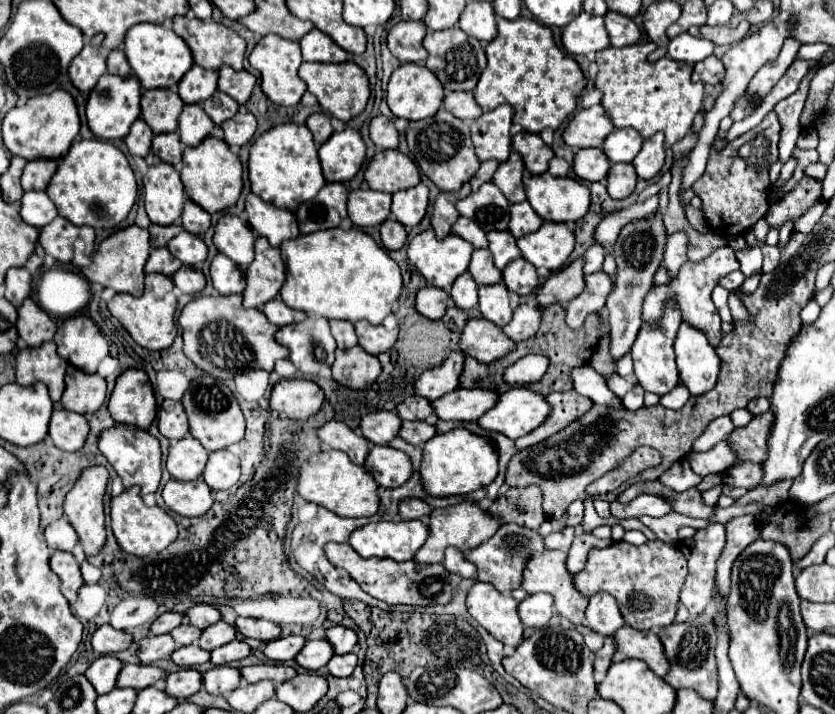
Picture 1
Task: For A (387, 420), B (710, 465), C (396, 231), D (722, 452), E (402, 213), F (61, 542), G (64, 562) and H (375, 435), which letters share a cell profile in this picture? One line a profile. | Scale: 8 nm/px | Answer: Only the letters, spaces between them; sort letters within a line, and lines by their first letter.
A H
B D
C
E
F
G

